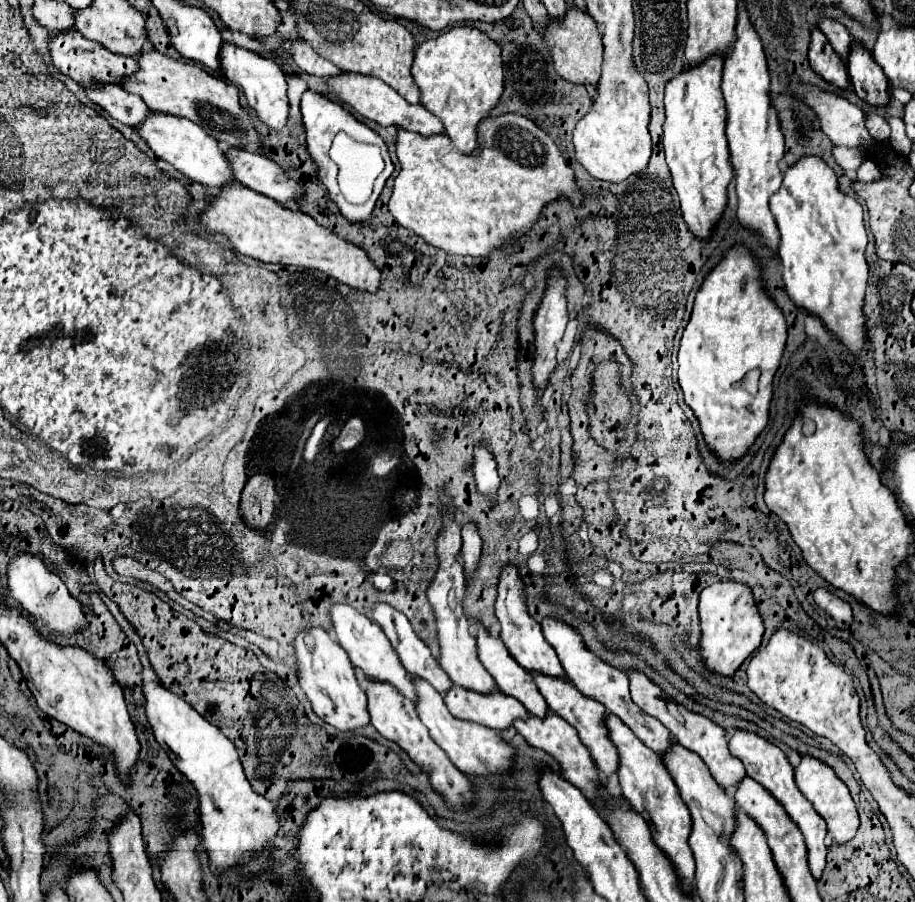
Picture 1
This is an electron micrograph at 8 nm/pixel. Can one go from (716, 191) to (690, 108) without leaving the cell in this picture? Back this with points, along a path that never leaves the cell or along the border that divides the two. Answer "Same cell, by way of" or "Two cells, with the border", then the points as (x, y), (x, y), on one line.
Same cell, by way of (723, 175), (715, 127), (695, 95)

